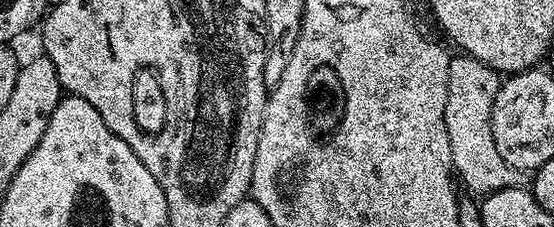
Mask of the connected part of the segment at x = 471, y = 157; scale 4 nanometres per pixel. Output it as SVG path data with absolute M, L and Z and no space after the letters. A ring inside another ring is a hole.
M457 54L448 70L448 96L446 97L446 133L450 137L452 165L459 182L477 191L483 197L492 191L518 187L525 182L525 172L511 168L495 148L491 132L491 110L495 95L502 82L501 72L487 67L471 55Z

